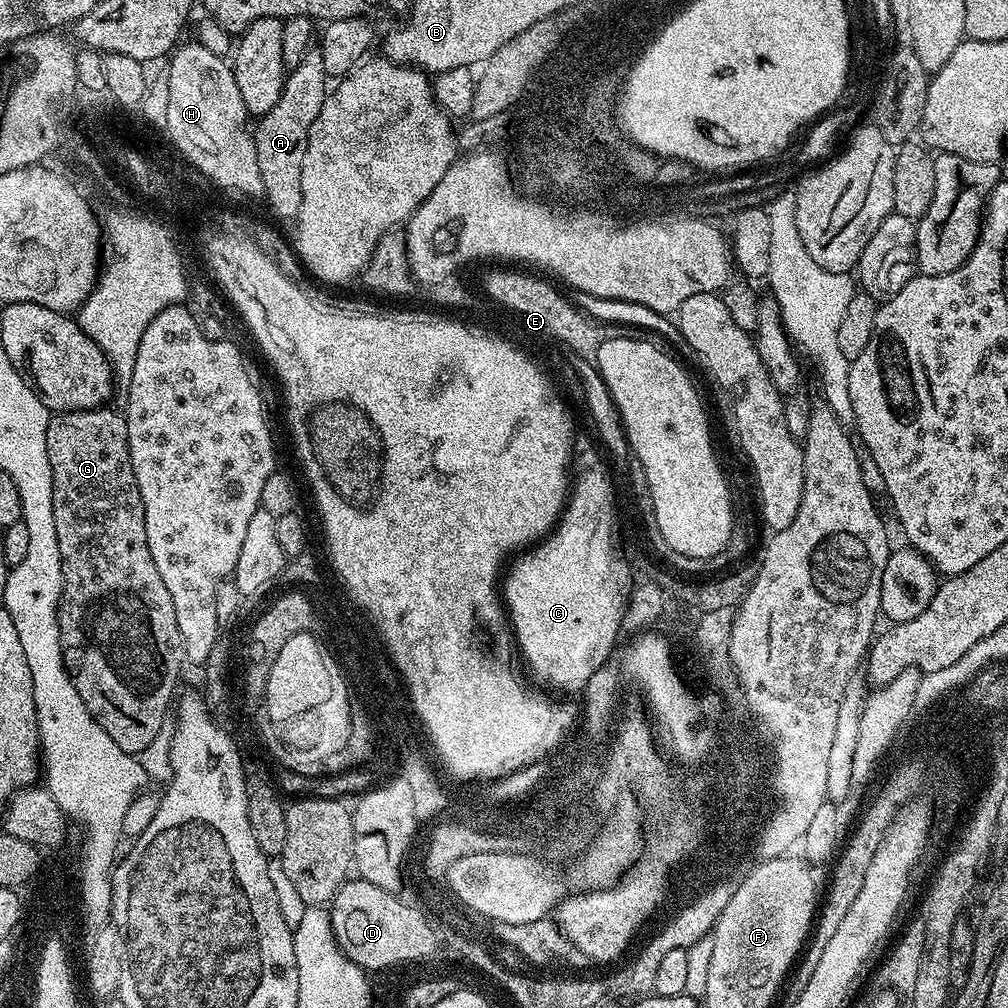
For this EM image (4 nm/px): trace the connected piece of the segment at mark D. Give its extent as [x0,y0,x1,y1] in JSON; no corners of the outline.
[330,878,432,966]

